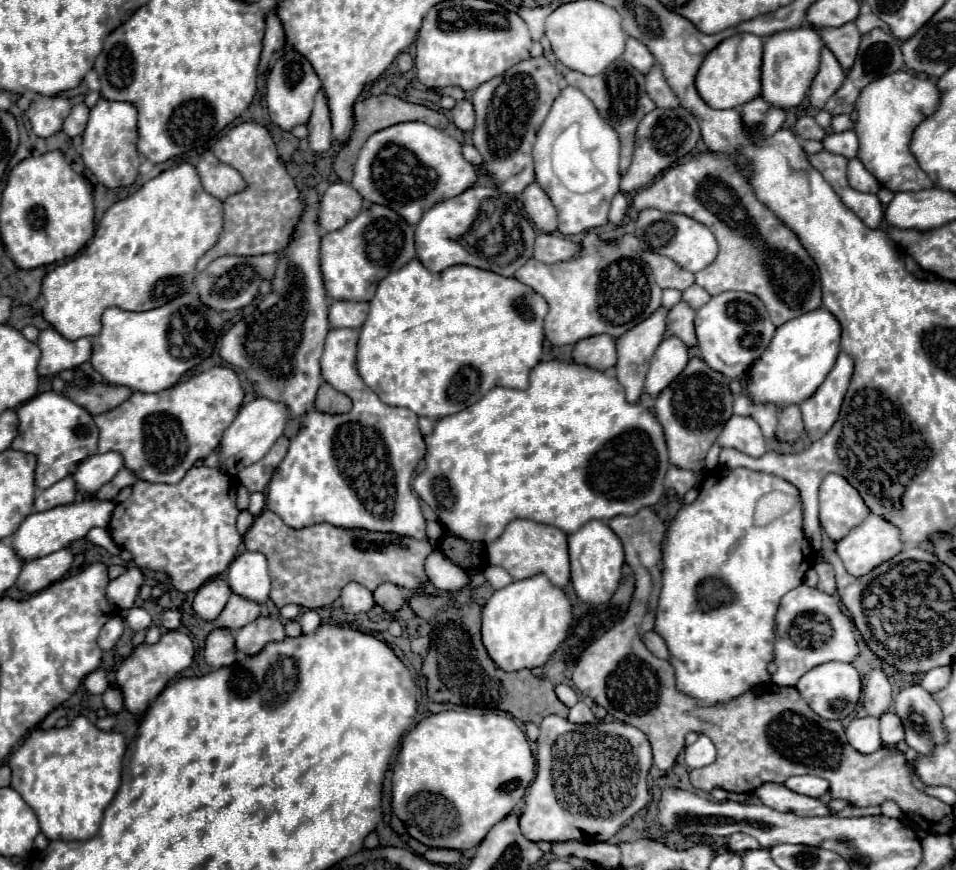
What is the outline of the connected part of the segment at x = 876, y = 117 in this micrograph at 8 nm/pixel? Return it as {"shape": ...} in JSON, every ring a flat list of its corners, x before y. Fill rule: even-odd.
{"shape":[[906,71,884,75,878,81,866,85,856,101,858,123,856,135,860,139,858,157,864,167,890,191,920,191,934,187,932,179,918,167,916,157,910,151,914,129,940,107,940,91,934,79,918,79],[906,167,914,169,914,179,906,179]]}

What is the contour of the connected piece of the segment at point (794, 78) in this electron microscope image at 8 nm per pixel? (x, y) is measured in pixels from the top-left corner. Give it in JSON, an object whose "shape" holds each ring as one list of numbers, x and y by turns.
{"shape":[[808,25,770,35,770,39,764,45,764,59,762,59,762,97,768,103,782,109,800,105,800,101,806,97,810,89,812,79,818,73,822,45,824,43,818,31]]}

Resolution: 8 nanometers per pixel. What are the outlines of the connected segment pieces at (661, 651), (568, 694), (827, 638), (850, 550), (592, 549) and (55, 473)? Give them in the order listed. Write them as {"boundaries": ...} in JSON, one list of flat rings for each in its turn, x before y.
{"boundaries":[[[654,631,646,633,646,635,644,635,644,643,646,643,646,647,648,647,656,657,660,657,660,659,670,659,670,651,668,651,668,647,666,647,666,641,664,641,658,633,654,633]],[[556,685,556,695,558,695,558,699,566,705,566,707,574,707,576,705,576,701,578,701,578,695,576,695,576,691,572,689,572,687,568,687,568,685]],[[800,585,786,593,776,613,776,641,774,641,774,663,776,673,772,683,792,687,812,667,826,661,854,661,858,655,858,643,854,637,854,623,844,605,814,587]],[[870,513,864,523,854,527,844,539,840,539,836,543,836,551,838,551,840,559,844,561,846,571,854,577,862,577,862,575,870,573,874,567,882,565,884,561,888,561,896,553,900,553,904,547,906,545,900,541,900,529,896,529,896,525,892,525,890,521,884,521,884,517,876,517,874,513]],[[588,521,588,525,568,535,568,551,570,551,572,587,576,595,584,603,606,603,620,583,624,565,624,549,616,533,612,533,612,529,608,529,604,521]],[[46,391,32,397,24,405,20,405,16,411,20,417,20,425,18,425,18,435,12,443,12,449,34,453,38,457,38,465,36,465,38,489,52,487,56,481,74,473,76,465,82,459,98,453,96,449,98,429,96,429,94,417,84,407,68,399,66,395,56,391]]]}

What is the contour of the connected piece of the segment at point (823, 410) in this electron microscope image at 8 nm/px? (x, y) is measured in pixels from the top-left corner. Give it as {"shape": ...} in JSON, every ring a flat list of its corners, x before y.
{"shape":[[840,351,836,365,824,379,824,383,816,389,812,397,800,403,804,429,812,441,818,441,838,419,848,383,854,373,854,359]]}

